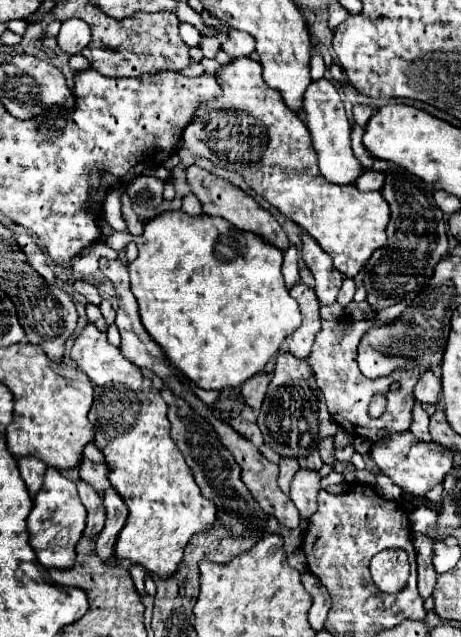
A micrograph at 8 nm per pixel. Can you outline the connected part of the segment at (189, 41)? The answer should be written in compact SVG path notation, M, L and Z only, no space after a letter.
M181 23L179 31L181 31L181 37L183 37L183 43L185 43L187 47L195 47L195 45L197 45L197 41L201 39L199 31L197 31L197 29L193 27L193 25L189 25L189 23Z

